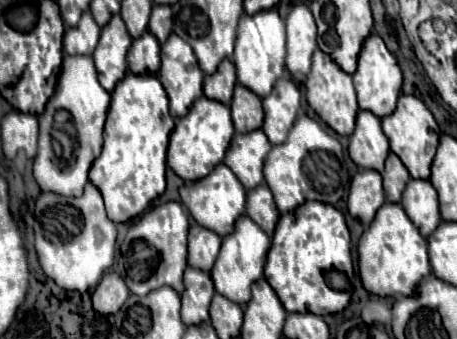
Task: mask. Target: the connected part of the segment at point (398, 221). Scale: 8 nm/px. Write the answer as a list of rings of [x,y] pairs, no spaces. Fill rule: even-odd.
[[[385,203],[367,231],[363,231],[359,245],[359,277],[363,287],[379,297],[391,295],[407,295],[417,289],[417,281],[431,273],[431,263],[427,255],[427,239],[419,233],[419,229],[409,221],[407,213],[401,205]]]

